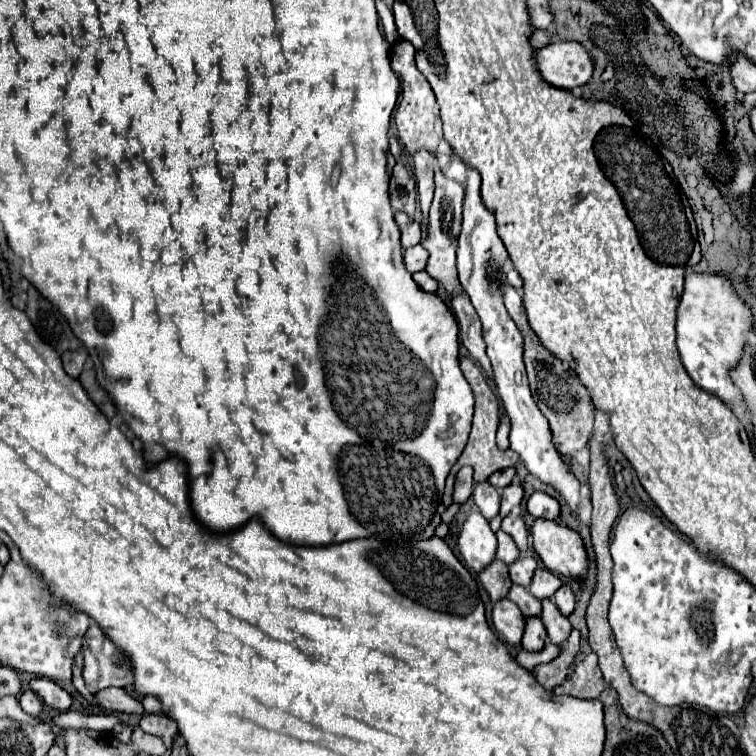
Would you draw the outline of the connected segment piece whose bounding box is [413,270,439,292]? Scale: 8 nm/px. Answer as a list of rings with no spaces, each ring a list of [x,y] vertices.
[[[423,270],[423,272],[415,272],[415,274],[413,274],[413,280],[415,280],[425,292],[435,292],[437,286],[439,286],[425,270]]]

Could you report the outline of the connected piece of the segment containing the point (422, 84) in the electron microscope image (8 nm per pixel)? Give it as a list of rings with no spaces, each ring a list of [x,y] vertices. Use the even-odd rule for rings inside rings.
[[[397,40],[391,48],[391,68],[399,80],[401,80],[401,102],[397,108],[397,116],[395,116],[395,124],[399,130],[399,138],[405,146],[405,150],[409,154],[415,154],[417,150],[425,148],[427,152],[435,154],[437,146],[439,146],[439,134],[435,134],[435,118],[439,116],[439,106],[435,102],[435,96],[431,92],[431,86],[427,84],[425,76],[417,70],[415,66],[415,50],[411,46],[411,42],[407,40]]]

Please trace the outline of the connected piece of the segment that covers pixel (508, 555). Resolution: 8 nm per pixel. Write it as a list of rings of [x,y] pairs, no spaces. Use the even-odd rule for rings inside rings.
[[[503,530],[497,532],[497,540],[499,540],[499,546],[497,546],[497,558],[505,564],[513,564],[517,558],[519,558],[519,550],[515,546],[515,542],[511,540],[511,536],[507,536]]]

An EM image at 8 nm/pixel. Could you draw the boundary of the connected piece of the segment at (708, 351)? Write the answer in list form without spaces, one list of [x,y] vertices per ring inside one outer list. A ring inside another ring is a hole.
[[[687,274],[685,276],[685,290],[683,290],[683,296],[681,296],[681,302],[677,308],[677,348],[679,348],[681,362],[687,370],[687,374],[691,376],[691,380],[699,388],[721,398],[729,406],[739,404],[739,406],[747,408],[743,394],[731,380],[731,370],[737,368],[739,360],[743,358],[743,352],[747,346],[747,334],[753,334],[753,332],[755,332],[755,316],[753,316],[749,304],[737,296],[729,278],[725,278],[721,274]]]

